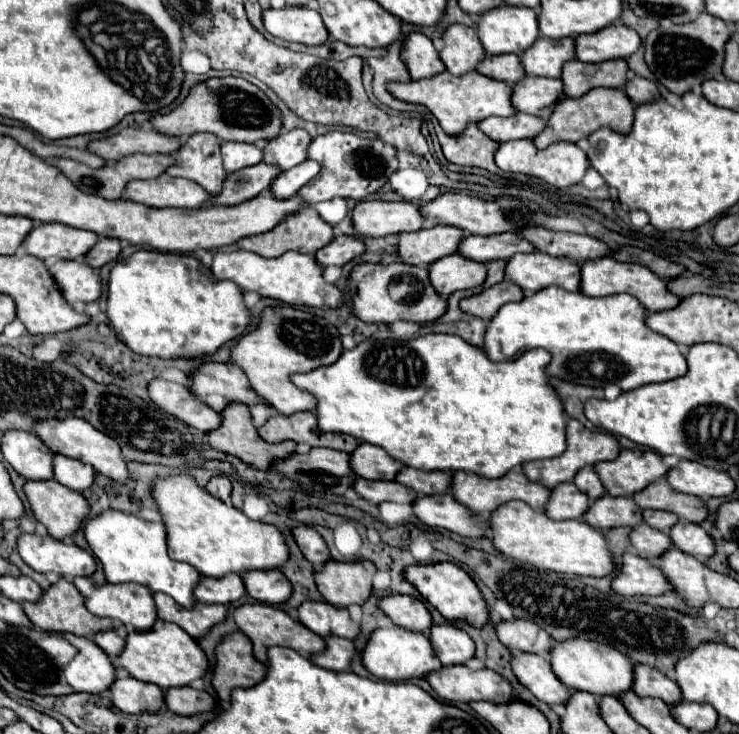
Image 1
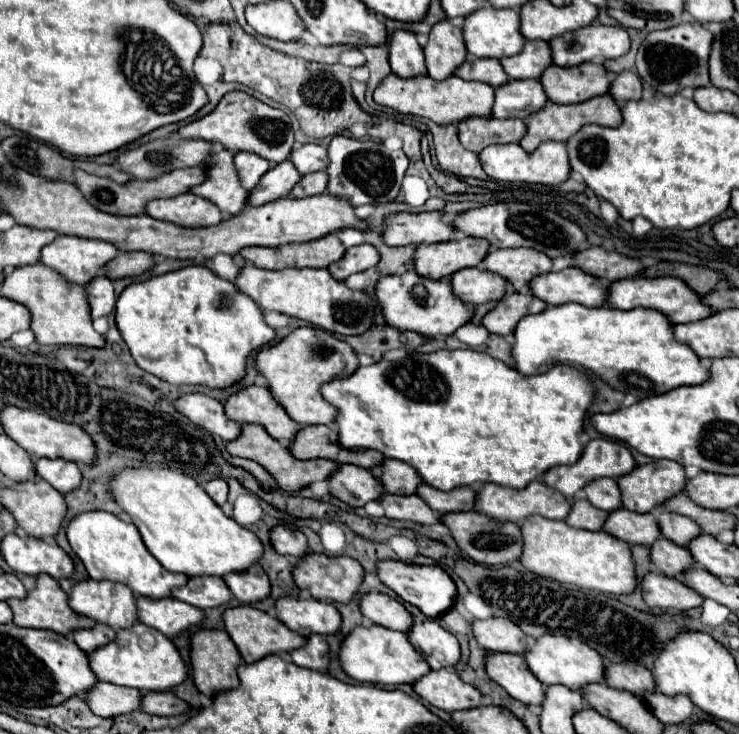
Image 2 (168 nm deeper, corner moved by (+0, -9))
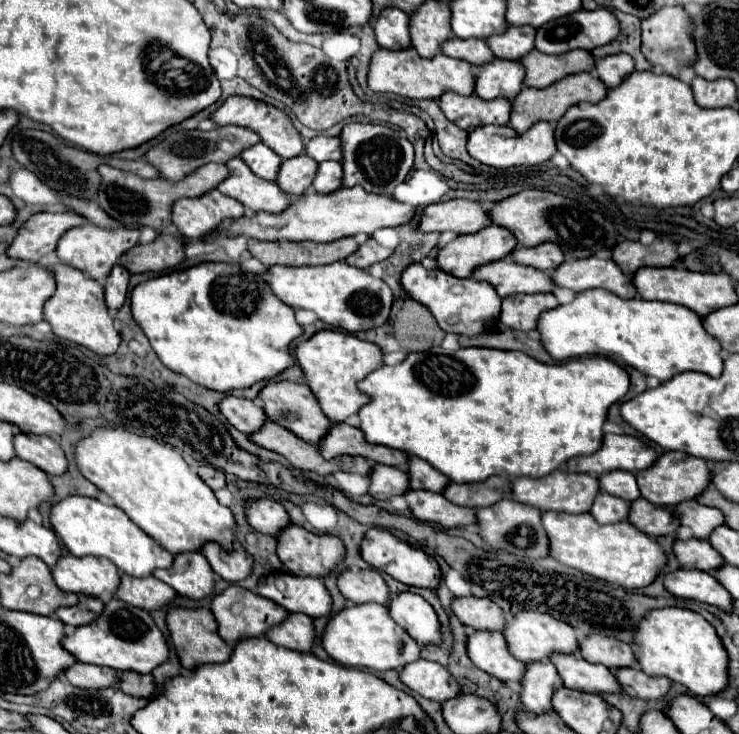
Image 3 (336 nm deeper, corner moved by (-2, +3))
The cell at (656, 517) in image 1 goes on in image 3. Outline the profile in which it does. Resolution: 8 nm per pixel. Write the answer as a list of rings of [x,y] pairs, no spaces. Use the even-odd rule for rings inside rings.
[[[685,500],[673,508],[675,516],[683,526],[689,526],[695,538],[707,538],[713,528],[723,524],[723,514],[717,508],[697,504],[695,500]]]

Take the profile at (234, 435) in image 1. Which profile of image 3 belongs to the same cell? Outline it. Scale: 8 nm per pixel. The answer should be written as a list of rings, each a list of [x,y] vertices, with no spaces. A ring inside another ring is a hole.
[[[267,420],[259,432],[253,432],[249,436],[251,442],[259,444],[261,448],[273,450],[281,456],[285,456],[293,468],[297,470],[311,470],[317,474],[333,474],[337,470],[341,472],[357,472],[361,476],[367,476],[371,470],[371,462],[363,460],[359,456],[339,456],[325,460],[317,448],[301,438],[297,438],[293,432],[285,430],[283,426]]]

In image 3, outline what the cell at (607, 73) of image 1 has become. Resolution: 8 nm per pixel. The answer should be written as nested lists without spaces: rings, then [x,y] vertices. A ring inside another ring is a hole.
[[[533,50],[521,60],[521,64],[527,70],[525,84],[531,88],[547,88],[571,74],[595,70],[595,58],[587,50],[571,50],[559,56]]]

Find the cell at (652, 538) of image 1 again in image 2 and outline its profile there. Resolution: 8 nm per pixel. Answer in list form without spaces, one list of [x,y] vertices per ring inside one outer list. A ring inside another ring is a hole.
[[[667,538],[657,540],[657,544],[651,546],[651,562],[657,572],[671,576],[671,578],[681,578],[685,570],[693,568],[695,560],[691,552],[683,546],[677,546],[669,542]]]

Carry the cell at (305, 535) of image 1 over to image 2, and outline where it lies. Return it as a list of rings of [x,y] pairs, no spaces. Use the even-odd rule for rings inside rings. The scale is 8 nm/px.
[[[279,524],[279,526],[273,526],[271,528],[271,534],[269,536],[271,536],[273,548],[279,554],[283,554],[283,556],[287,556],[291,560],[299,560],[309,550],[307,538],[299,530],[293,530],[293,528],[287,528],[287,526],[281,526]]]

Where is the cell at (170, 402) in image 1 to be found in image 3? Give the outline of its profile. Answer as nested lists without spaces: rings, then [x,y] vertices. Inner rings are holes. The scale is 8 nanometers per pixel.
[[[227,394],[221,402],[219,402],[219,412],[227,418],[227,422],[231,426],[235,426],[239,432],[243,434],[253,434],[255,430],[259,430],[263,426],[263,422],[267,420],[265,412],[253,402],[253,400],[245,400],[245,398],[235,398],[231,394]]]

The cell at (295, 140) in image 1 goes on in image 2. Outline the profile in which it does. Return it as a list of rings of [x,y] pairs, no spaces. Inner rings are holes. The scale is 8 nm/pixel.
[[[301,144],[301,146],[295,146],[289,160],[295,164],[295,168],[301,174],[319,172],[319,170],[325,170],[329,166],[327,148],[321,146],[321,144]]]

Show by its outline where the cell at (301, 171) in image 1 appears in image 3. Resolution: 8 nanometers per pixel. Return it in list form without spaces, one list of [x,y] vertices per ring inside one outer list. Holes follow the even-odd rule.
[[[321,162],[317,166],[317,174],[311,188],[315,192],[333,192],[341,188],[341,176],[343,176],[343,168],[339,162]]]

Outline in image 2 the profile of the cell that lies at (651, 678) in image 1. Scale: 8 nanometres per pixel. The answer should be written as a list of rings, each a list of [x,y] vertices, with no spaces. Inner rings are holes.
[[[607,662],[605,664],[605,682],[613,688],[627,690],[637,696],[641,696],[643,692],[655,690],[651,670],[643,668],[641,664],[629,664],[629,662],[623,662],[623,664]]]

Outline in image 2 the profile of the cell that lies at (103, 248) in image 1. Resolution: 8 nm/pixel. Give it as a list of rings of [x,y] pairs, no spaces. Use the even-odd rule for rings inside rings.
[[[119,252],[115,260],[107,264],[107,268],[101,268],[99,274],[109,276],[111,280],[117,278],[133,278],[141,276],[143,272],[153,268],[153,254],[149,252]]]

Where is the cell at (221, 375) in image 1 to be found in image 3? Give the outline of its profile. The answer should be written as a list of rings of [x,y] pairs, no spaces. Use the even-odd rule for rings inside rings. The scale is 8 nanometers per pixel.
[[[289,380],[269,382],[267,386],[261,388],[257,398],[263,402],[263,412],[267,414],[267,418],[271,422],[275,422],[283,428],[291,428],[291,432],[295,432],[295,436],[299,436],[301,440],[317,444],[321,440],[321,436],[327,432],[327,428],[331,428],[331,420],[321,412],[315,396],[311,394],[307,384],[289,382]]]

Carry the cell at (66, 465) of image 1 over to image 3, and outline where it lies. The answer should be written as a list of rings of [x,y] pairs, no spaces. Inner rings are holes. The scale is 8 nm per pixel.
[[[17,434],[15,436],[15,452],[19,458],[35,464],[43,472],[51,476],[59,476],[67,472],[67,458],[59,442],[47,436],[35,434]]]

